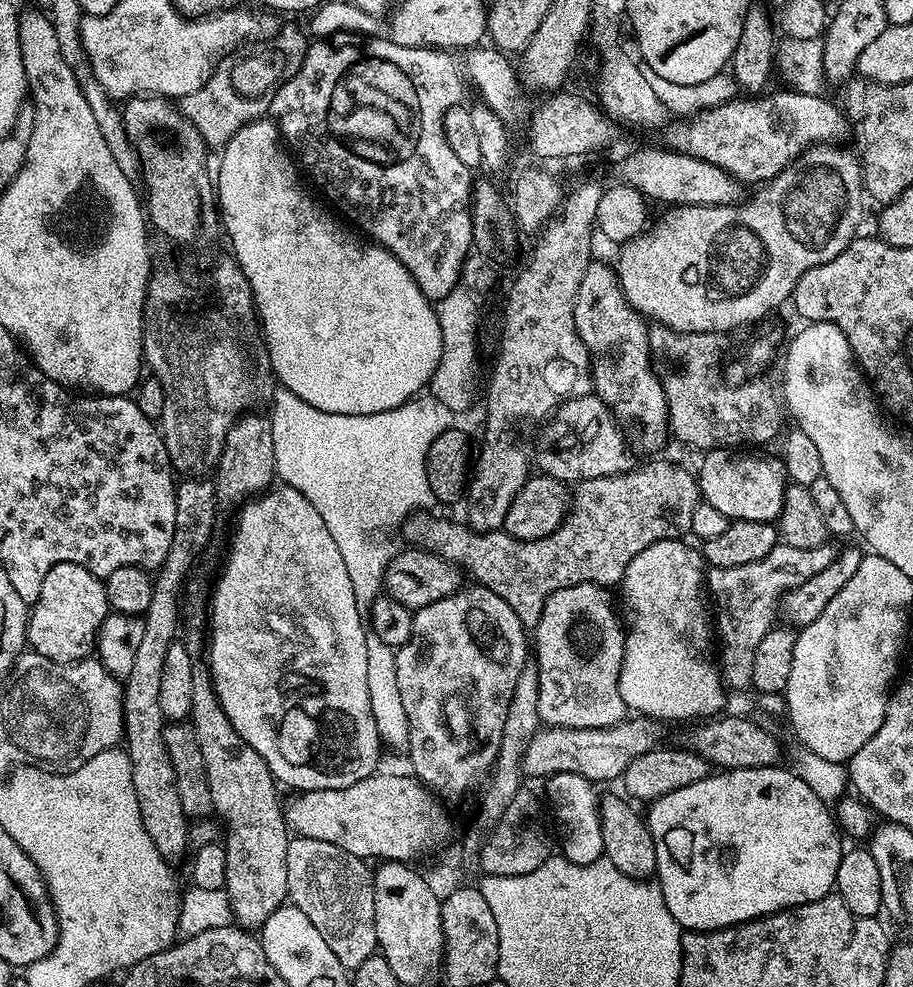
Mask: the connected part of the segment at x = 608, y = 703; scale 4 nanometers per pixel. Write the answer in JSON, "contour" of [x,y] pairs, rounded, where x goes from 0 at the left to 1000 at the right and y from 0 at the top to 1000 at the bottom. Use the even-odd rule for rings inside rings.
{"contour":[[[630,592],[613,596],[596,611],[585,637],[585,670],[589,679],[588,719],[597,735],[667,738],[685,728],[686,714],[679,702],[685,637],[670,617],[666,600],[655,592]]]}

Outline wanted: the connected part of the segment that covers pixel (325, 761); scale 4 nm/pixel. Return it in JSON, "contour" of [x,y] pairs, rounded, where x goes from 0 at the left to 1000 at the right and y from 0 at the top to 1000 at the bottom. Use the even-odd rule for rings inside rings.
{"contour":[[[307,492],[303,498],[298,497],[290,497],[262,516],[263,528],[260,529],[258,540],[254,543],[250,568],[237,588],[237,597],[230,600],[230,651],[226,657],[226,676],[232,686],[232,698],[237,701],[243,719],[248,719],[248,727],[252,727],[256,740],[261,740],[263,747],[274,756],[278,756],[278,760],[283,760],[299,787],[308,795],[317,794],[324,798],[320,800],[329,802],[388,796],[413,781],[412,773],[416,770],[416,758],[418,759],[416,739],[411,732],[405,698],[402,695],[401,632],[392,622],[387,595],[383,594],[373,558],[357,537],[353,521],[345,517],[332,501],[320,493]]]}

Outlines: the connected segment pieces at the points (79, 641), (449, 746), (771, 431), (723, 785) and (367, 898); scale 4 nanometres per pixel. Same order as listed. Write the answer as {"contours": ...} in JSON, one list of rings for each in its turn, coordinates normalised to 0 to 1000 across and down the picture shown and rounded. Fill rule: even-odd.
{"contours":[[[[68,569],[59,573],[55,582],[50,582],[50,587],[46,590],[46,602],[42,602],[42,610],[34,613],[31,652],[34,660],[61,669],[65,673],[91,669],[104,658],[105,645],[119,622],[114,588],[90,573]]],[[[529,594],[505,595],[504,599],[495,601],[494,604],[484,606],[465,616],[455,617],[451,626],[451,641],[447,649],[439,657],[433,658],[435,693],[436,700],[440,705],[440,716],[444,719],[445,732],[447,733],[447,753],[445,755],[445,765],[451,769],[450,781],[457,790],[465,798],[474,803],[492,802],[499,806],[503,802],[508,802],[512,798],[517,798],[526,789],[533,787],[540,780],[543,765],[547,762],[547,754],[550,752],[551,737],[554,733],[555,716],[559,715],[560,705],[563,703],[563,695],[567,688],[567,683],[572,682],[574,673],[581,669],[581,644],[574,635],[574,631],[563,622],[563,618],[545,602],[541,602]]],[[[766,336],[765,338],[738,338],[737,340],[721,339],[710,348],[710,359],[714,362],[714,371],[719,375],[719,381],[725,387],[725,395],[729,399],[732,408],[732,424],[734,427],[734,438],[737,443],[742,442],[749,450],[755,450],[758,454],[774,456],[778,454],[795,454],[798,456],[809,455],[812,452],[824,452],[819,450],[841,450],[850,441],[855,441],[854,433],[861,426],[861,417],[857,412],[857,401],[853,396],[846,394],[846,389],[841,385],[819,385],[816,389],[796,389],[793,381],[789,378],[789,368],[793,365],[793,344],[794,341],[786,336]]],[[[855,776],[843,778],[803,778],[789,780],[774,786],[769,792],[760,792],[756,796],[747,796],[724,811],[713,812],[711,823],[708,823],[708,834],[716,849],[719,862],[719,888],[725,906],[729,910],[729,918],[734,926],[745,935],[746,941],[759,944],[780,944],[784,940],[801,940],[804,936],[815,936],[818,932],[828,932],[831,928],[841,928],[846,924],[858,924],[860,920],[870,920],[873,916],[892,914],[896,910],[908,907],[915,901],[916,887],[922,866],[920,851],[922,844],[917,836],[912,820],[904,811],[896,809],[887,796],[871,781],[862,782]]],[[[338,847],[317,850],[313,861],[315,912],[340,930],[340,934],[353,946],[367,970],[380,983],[396,979],[396,975],[401,975],[401,971],[405,971],[414,960],[410,942],[410,883],[399,875],[402,874],[395,868],[383,865],[361,853],[353,853]]]]}

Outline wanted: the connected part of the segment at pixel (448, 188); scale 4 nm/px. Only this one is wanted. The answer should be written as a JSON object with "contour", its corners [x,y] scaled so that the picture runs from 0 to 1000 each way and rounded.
{"contour":[[[427,39],[419,40],[403,41],[395,49],[390,45],[377,45],[373,49],[367,49],[364,43],[343,44],[333,56],[327,71],[300,95],[296,113],[306,129],[308,139],[326,159],[332,173],[342,177],[343,184],[391,227],[389,230],[404,244],[422,251],[427,258],[436,261],[436,265],[440,265],[440,270],[445,270],[445,274],[449,274],[453,286],[458,286],[468,304],[479,306],[488,302],[505,287],[504,275],[508,272],[508,262],[512,259],[514,261],[518,254],[516,209],[519,174],[518,171],[506,168],[505,161],[493,150],[493,144],[488,142],[486,135],[486,117],[507,102],[504,100],[508,97],[508,81],[503,77],[504,69],[499,66],[499,61],[495,58],[498,56],[494,52],[481,49],[450,49],[434,45]]]}

